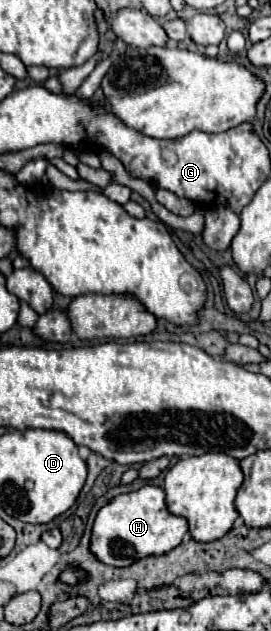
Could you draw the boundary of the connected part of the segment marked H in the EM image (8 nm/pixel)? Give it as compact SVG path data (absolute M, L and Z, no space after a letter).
M143 486L129 494L119 494L99 508L91 528L91 554L109 566L123 568L145 556L159 556L179 546L189 532L187 520L173 516L165 506L165 492L159 486Z

